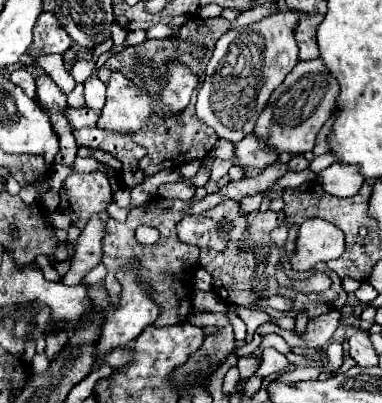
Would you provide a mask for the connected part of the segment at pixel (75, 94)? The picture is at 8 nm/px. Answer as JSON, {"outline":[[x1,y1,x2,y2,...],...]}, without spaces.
{"outline":[[76,84,76,88,72,92,66,94,66,100,68,100,68,106,74,106,74,108,82,108,84,106,84,96,82,96,82,84]]}

